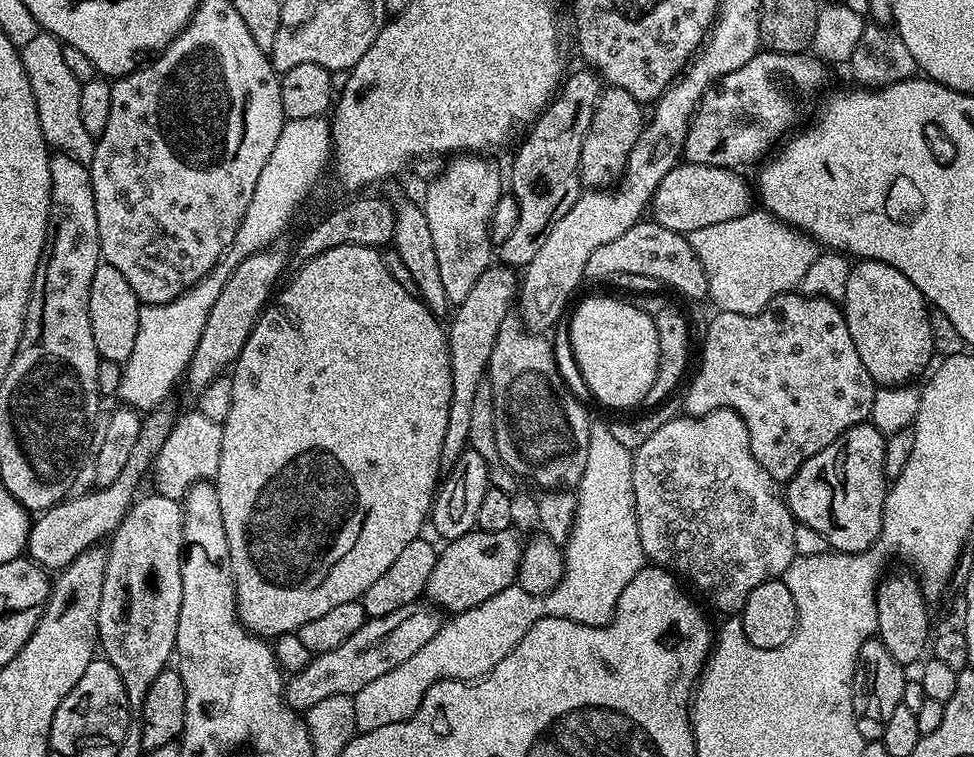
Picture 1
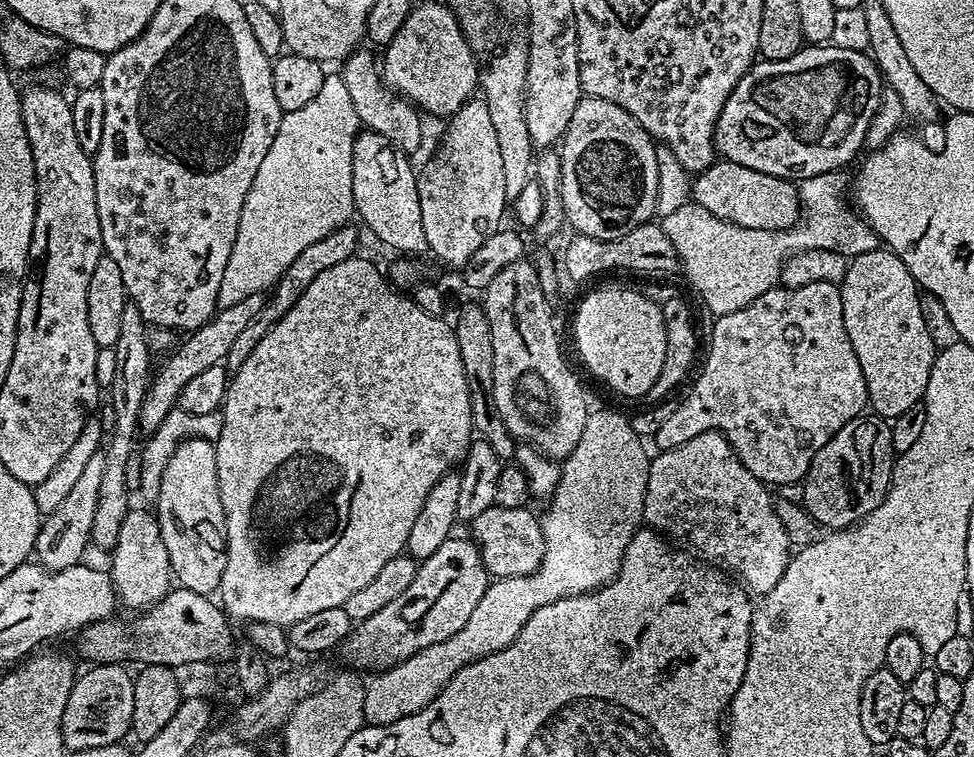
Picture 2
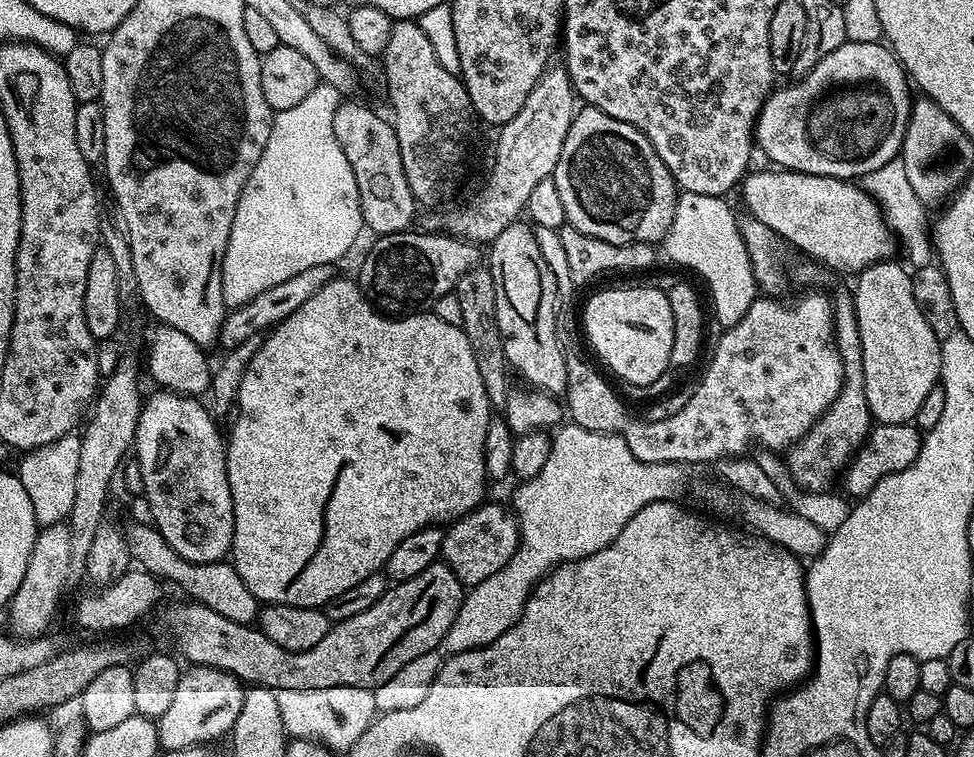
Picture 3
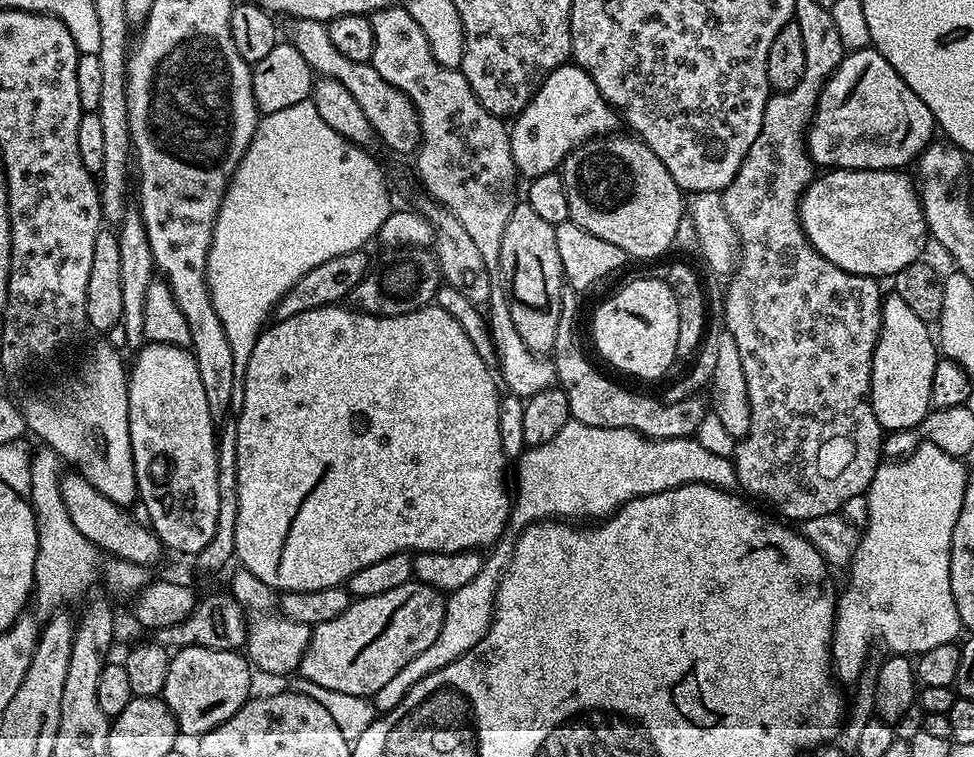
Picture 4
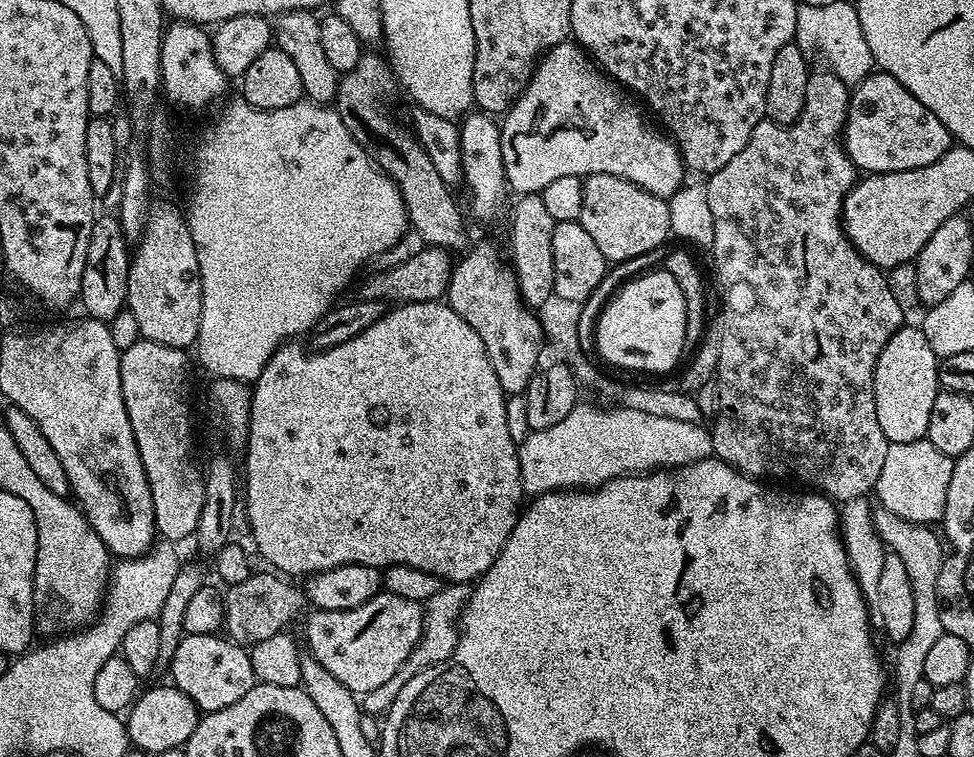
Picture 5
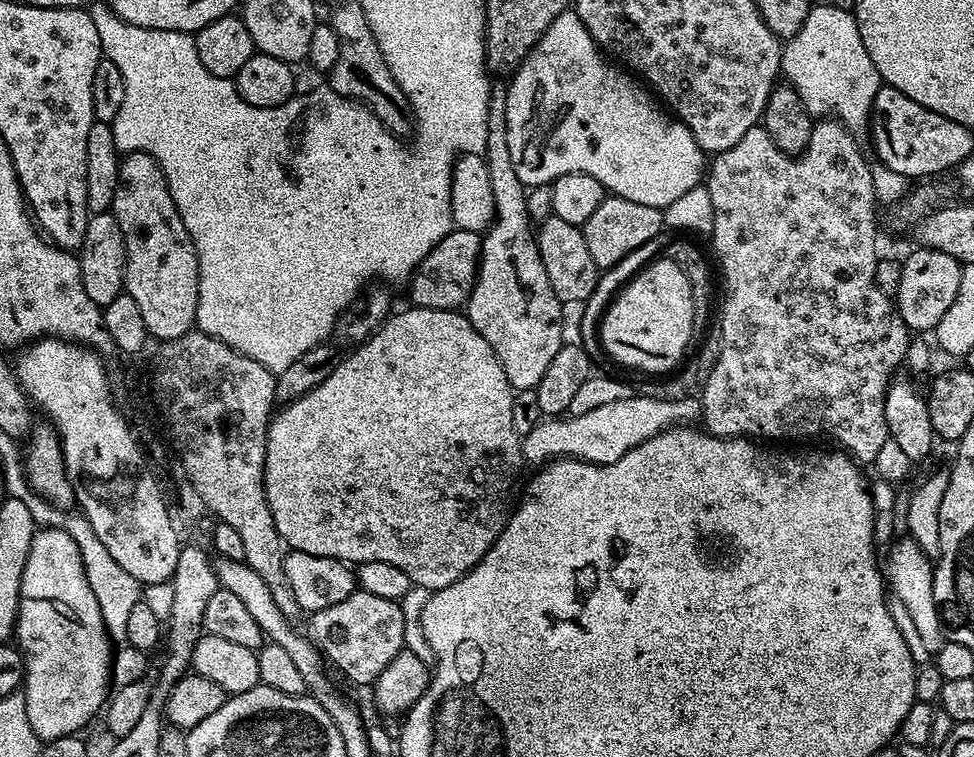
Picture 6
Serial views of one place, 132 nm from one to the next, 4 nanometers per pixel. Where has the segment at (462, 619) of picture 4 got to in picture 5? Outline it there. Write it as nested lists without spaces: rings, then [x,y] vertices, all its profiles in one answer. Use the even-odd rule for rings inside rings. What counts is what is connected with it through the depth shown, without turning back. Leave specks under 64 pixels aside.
[[[584,402],[577,403],[574,410],[570,410],[570,414],[566,414],[566,418],[562,418],[562,422],[557,422],[555,426],[546,426],[546,430],[532,430],[529,432],[520,445],[518,451],[520,453],[520,481],[524,487],[525,493],[529,497],[535,498],[546,494],[547,492],[558,492],[561,490],[587,490],[596,488],[599,484],[610,482],[619,476],[634,476],[646,472],[654,472],[665,468],[681,468],[684,464],[693,464],[699,460],[709,459],[713,455],[712,451],[712,434],[707,427],[703,428],[700,422],[684,422],[678,418],[662,418],[661,415],[646,414],[646,410],[634,410],[623,406],[615,406],[616,408],[591,408]],[[445,583],[438,590],[438,594],[434,594],[434,598],[426,601],[424,604],[424,632],[420,635],[419,642],[414,646],[414,650],[410,650],[410,658],[406,658],[406,662],[402,662],[402,666],[398,666],[398,674],[393,674],[384,685],[377,686],[375,690],[363,693],[362,708],[365,713],[374,717],[387,713],[388,707],[392,705],[394,698],[398,698],[398,694],[402,694],[402,686],[406,686],[406,682],[410,682],[410,678],[422,674],[436,664],[441,664],[443,660],[450,659],[461,637],[458,625],[468,601],[469,591],[470,588],[467,584]]]

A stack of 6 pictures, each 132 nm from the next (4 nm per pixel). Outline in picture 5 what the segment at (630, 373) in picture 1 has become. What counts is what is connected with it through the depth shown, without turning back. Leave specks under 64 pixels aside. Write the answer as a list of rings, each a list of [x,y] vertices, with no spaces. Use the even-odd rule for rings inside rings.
[[[657,270],[632,280],[608,305],[596,324],[596,348],[604,360],[617,364],[620,368],[629,368],[632,372],[668,372],[680,360],[686,351],[686,298],[682,298],[682,290],[678,282],[674,282],[674,274]]]

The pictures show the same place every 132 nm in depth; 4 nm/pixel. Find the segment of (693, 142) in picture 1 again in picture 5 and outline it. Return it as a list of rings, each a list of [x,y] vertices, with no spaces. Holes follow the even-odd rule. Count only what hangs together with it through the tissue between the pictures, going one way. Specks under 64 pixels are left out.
[[[873,70],[863,81],[855,85],[848,101],[848,117],[844,123],[843,134],[844,149],[852,163],[861,173],[897,172],[898,170],[918,170],[918,166],[930,166],[930,162],[938,162],[942,154],[953,147],[951,131],[914,98],[914,94],[898,82],[890,74]]]

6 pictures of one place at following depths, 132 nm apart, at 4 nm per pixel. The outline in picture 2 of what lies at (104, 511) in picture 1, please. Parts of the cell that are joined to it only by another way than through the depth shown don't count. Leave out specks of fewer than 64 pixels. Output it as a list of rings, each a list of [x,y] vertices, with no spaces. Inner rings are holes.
[[[265,293],[250,294],[250,298],[242,298],[242,302],[234,302],[234,306],[219,309],[216,315],[210,317],[201,328],[196,328],[183,337],[184,345],[161,368],[159,365],[155,369],[148,385],[148,393],[142,402],[140,411],[141,433],[151,434],[158,430],[172,408],[179,405],[182,386],[186,386],[186,382],[190,382],[190,378],[194,378],[197,374],[210,370],[210,366],[224,361],[226,354],[230,354],[230,346],[237,340],[239,332],[252,321],[258,314],[258,310],[262,310],[265,299]]]

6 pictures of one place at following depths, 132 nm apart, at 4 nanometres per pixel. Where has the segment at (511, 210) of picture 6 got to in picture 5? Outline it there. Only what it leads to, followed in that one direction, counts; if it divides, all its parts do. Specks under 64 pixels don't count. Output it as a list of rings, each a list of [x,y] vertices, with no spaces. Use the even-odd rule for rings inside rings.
[[[476,244],[463,253],[461,260],[455,261],[452,277],[448,283],[446,303],[452,307],[454,314],[470,326],[474,326],[478,338],[482,338],[482,346],[486,346],[486,354],[490,358],[490,366],[494,366],[494,374],[498,374],[498,382],[508,396],[519,396],[528,388],[532,375],[538,371],[541,350],[545,347],[545,335],[540,317],[520,296],[520,287],[516,281],[516,274],[500,257],[500,252],[492,244]]]

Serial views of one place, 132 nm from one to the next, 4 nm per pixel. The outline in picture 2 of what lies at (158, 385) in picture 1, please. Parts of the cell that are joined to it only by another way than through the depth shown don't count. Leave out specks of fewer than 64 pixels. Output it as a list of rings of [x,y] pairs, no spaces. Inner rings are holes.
[[[340,74],[325,75],[322,90],[318,90],[318,94],[314,94],[312,101],[306,102],[306,106],[300,107],[299,110],[290,110],[281,115],[278,134],[274,134],[274,142],[270,142],[270,150],[266,150],[266,158],[262,158],[262,166],[258,166],[258,174],[254,174],[250,194],[246,194],[246,202],[242,206],[242,218],[238,222],[238,234],[234,238],[234,250],[230,250],[230,262],[226,262],[226,274],[222,286],[218,290],[217,309],[234,306],[234,302],[242,302],[242,298],[250,298],[250,294],[267,293],[272,285],[278,282],[278,278],[282,278],[286,266],[290,266],[290,262],[294,262],[294,258],[298,258],[298,254],[302,254],[302,250],[306,250],[306,246],[314,246],[314,242],[326,238],[338,228],[345,227],[351,221],[348,219],[353,219],[352,147],[356,141],[356,134],[361,131],[361,128],[358,113],[354,110],[354,103],[350,98],[349,91],[346,90],[346,82],[343,81]]]

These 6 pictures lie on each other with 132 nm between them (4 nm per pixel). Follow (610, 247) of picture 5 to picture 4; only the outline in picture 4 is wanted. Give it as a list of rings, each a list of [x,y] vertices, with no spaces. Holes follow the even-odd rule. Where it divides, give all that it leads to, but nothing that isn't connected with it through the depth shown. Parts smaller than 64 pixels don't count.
[[[609,134],[599,138],[587,140],[585,144],[578,145],[575,150],[565,158],[562,167],[559,169],[560,177],[564,180],[566,186],[566,203],[570,206],[570,214],[568,218],[582,226],[582,230],[590,230],[590,234],[602,238],[605,242],[611,242],[613,246],[618,246],[633,261],[635,260],[656,260],[671,244],[677,243],[676,235],[682,227],[682,193],[680,187],[674,182],[674,178],[670,178],[670,170],[666,170],[666,166],[662,166],[662,161],[658,159],[658,154],[654,154],[654,150],[650,150],[650,146],[646,146],[635,135],[620,136],[621,134]]]

